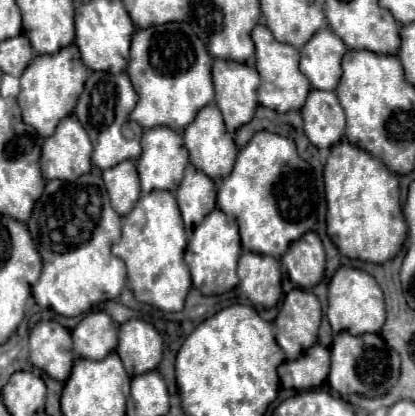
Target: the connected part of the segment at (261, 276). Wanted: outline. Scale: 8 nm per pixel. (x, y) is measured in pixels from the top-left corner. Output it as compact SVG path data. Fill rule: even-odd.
M242 252L238 264L240 290L254 306L274 308L282 296L280 262L272 256Z

